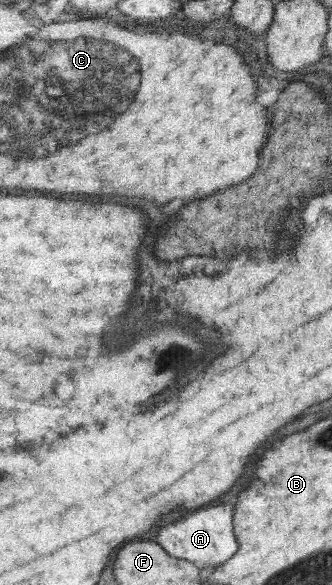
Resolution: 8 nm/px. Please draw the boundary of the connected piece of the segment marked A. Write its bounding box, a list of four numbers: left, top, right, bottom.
[155,503,240,569]

